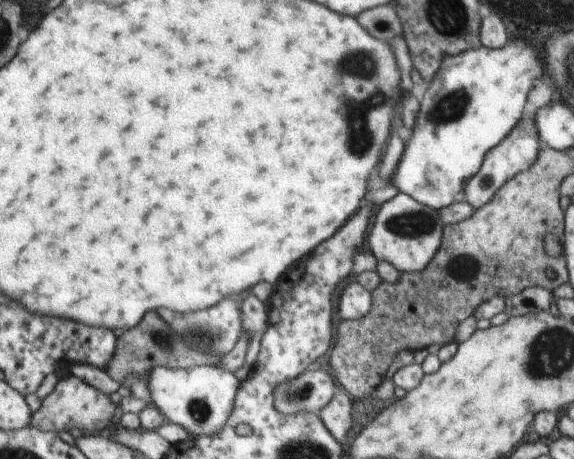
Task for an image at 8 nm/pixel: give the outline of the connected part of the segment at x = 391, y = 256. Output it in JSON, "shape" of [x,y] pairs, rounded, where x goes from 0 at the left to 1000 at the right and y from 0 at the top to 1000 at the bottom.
{"shape":[[[704,420],[690,423],[681,436],[669,438],[659,455],[660,471],[655,473],[653,492],[645,510],[645,551],[652,553],[657,566],[678,571],[697,593],[735,593],[751,575],[758,553],[770,540],[774,488],[767,484],[765,460]]]}

